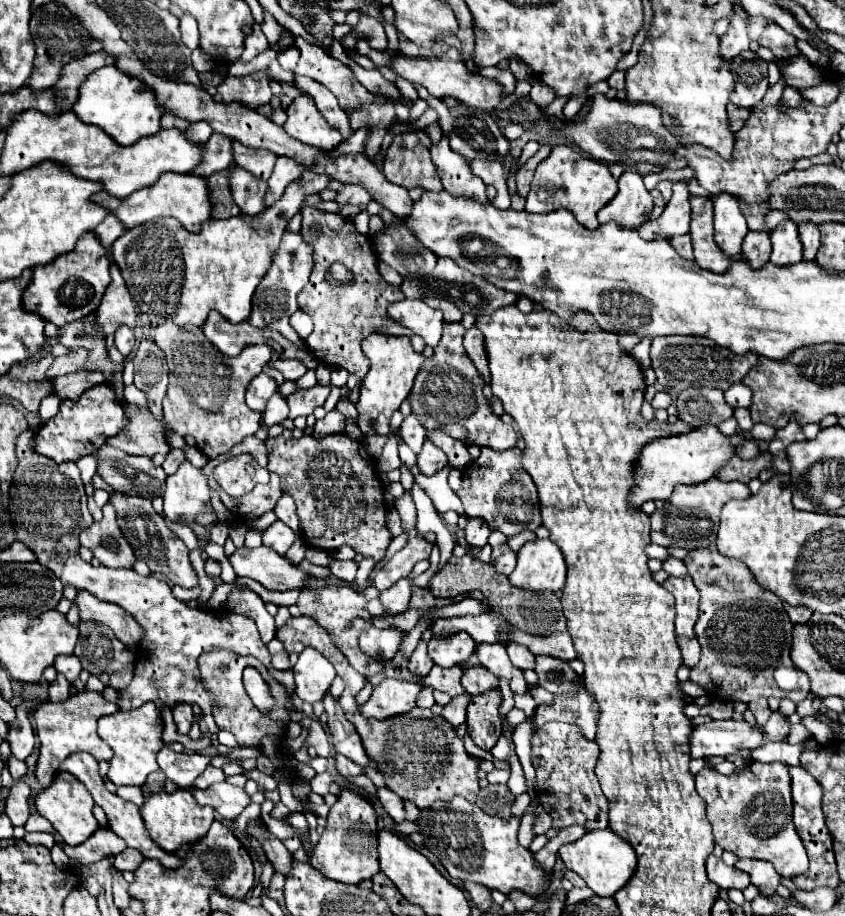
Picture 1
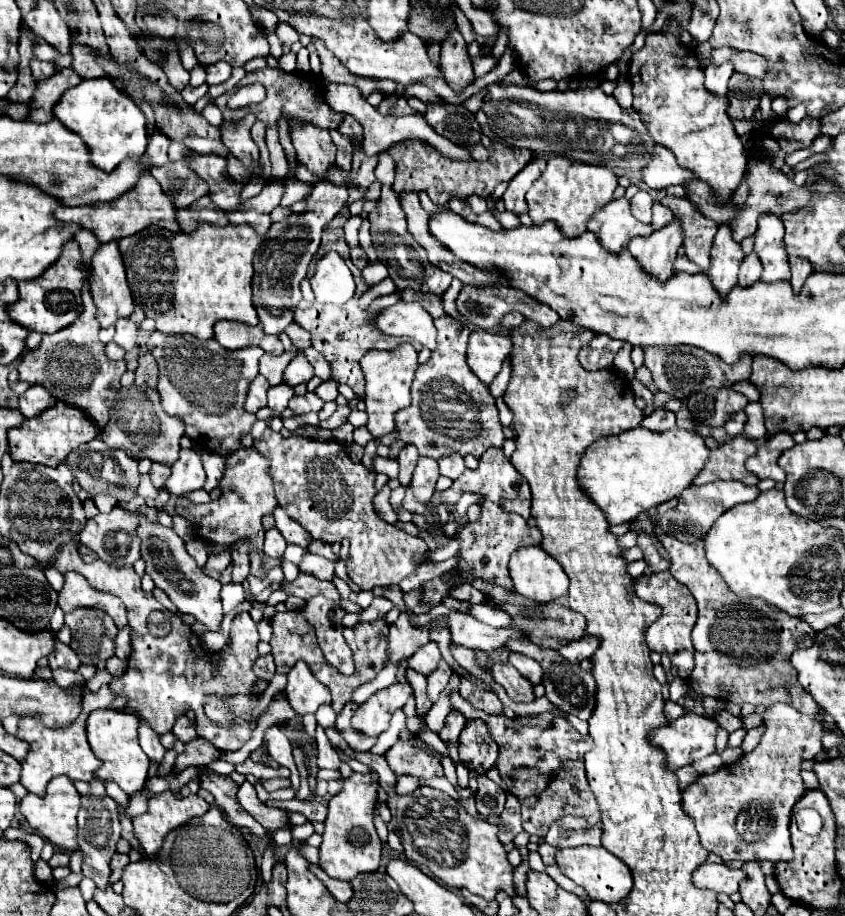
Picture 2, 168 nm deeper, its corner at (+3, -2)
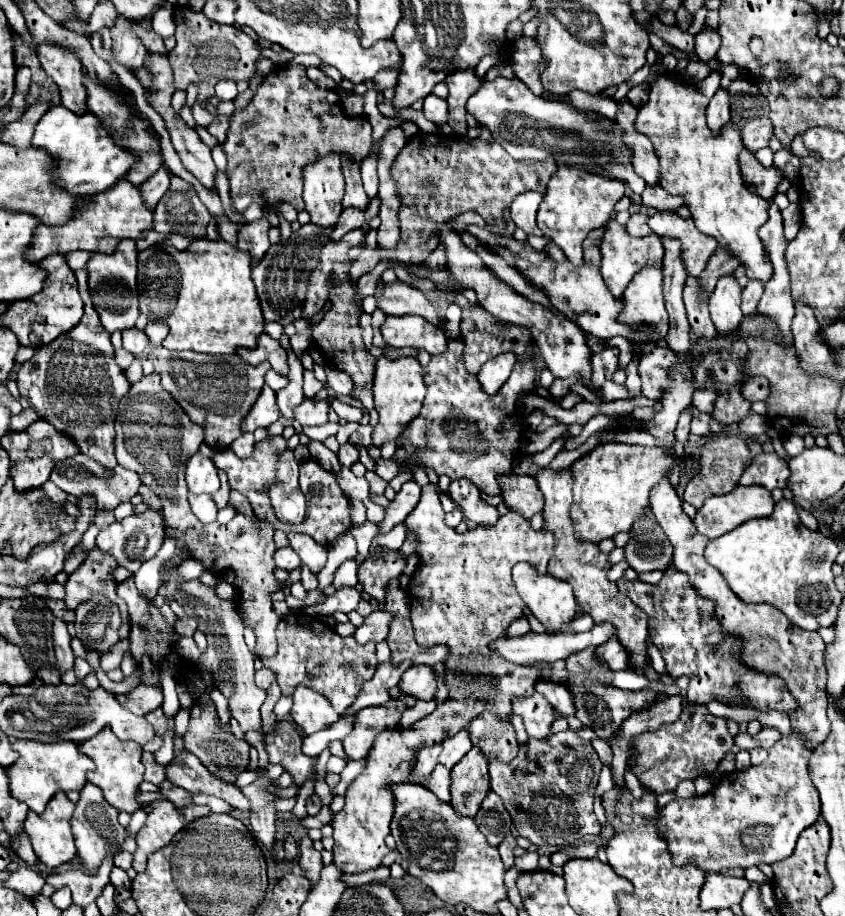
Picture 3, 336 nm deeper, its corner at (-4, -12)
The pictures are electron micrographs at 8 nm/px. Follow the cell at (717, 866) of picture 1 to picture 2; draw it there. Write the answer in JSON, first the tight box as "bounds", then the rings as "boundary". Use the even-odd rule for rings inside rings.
{"bounds":[692,862,744,894],"boundary":[[[704,862],[694,870],[692,878],[694,878],[694,884],[700,888],[708,888],[714,892],[724,892],[724,894],[734,894],[734,892],[738,892],[744,872],[726,868],[724,864]]]}

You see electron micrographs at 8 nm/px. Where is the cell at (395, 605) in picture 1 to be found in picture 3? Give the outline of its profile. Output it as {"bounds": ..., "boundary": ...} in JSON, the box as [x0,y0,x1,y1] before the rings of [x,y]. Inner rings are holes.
{"bounds":[353,610,393,644],"boundary":[[[375,610],[371,616],[365,618],[365,622],[355,630],[353,638],[359,644],[367,644],[367,642],[381,642],[387,638],[389,632],[389,622],[393,620],[393,616],[385,610]]]}

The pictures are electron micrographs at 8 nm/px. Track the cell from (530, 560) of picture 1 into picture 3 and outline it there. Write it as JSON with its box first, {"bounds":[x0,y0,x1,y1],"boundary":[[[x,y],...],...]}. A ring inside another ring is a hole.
{"bounds":[513,564,577,632],"boundary":[[[517,564],[513,568],[513,580],[515,590],[525,602],[525,606],[531,610],[531,614],[549,630],[549,632],[561,632],[565,626],[569,626],[575,620],[577,614],[577,602],[573,596],[573,590],[567,582],[557,580],[549,574],[537,574],[531,564]]]}

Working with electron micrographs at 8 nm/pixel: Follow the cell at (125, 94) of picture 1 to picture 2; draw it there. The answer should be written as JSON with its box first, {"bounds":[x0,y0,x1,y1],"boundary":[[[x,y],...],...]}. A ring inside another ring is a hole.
{"bounds":[54,78,148,172],"boundary":[[[108,78],[82,80],[72,90],[66,90],[54,106],[54,118],[82,136],[92,152],[92,164],[104,172],[112,172],[126,156],[142,156],[146,150],[148,120],[144,112]]]}

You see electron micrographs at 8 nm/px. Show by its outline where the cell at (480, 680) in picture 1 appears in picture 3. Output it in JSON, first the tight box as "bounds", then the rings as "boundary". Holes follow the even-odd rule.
{"bounds":[469,716,519,762],"boundary":[[[479,716],[469,724],[469,736],[471,744],[477,746],[483,756],[487,756],[487,762],[491,756],[511,762],[517,756],[519,744],[515,740],[515,730],[509,722],[495,720],[495,716]]]}

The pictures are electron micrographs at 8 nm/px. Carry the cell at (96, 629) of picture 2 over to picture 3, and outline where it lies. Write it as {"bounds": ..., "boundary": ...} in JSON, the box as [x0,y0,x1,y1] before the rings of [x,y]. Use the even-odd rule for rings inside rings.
{"bounds":[75,596,121,654],"boundary":[[[93,596],[91,600],[81,602],[75,612],[77,638],[89,650],[99,650],[103,654],[119,642],[121,614],[117,604],[107,600],[107,596]]]}

